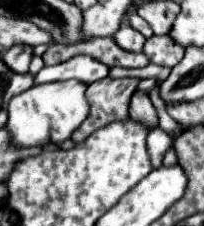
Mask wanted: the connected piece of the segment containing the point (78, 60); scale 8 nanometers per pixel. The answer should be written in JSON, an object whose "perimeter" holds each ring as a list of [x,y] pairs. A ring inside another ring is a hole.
{"perimeter":[[[80,54],[80,56],[74,56],[62,64],[56,64],[56,66],[46,66],[42,68],[34,82],[36,84],[46,84],[46,82],[56,82],[56,80],[80,80],[84,84],[92,84],[96,80],[102,80],[106,78],[110,72],[110,68],[86,54]]]}

